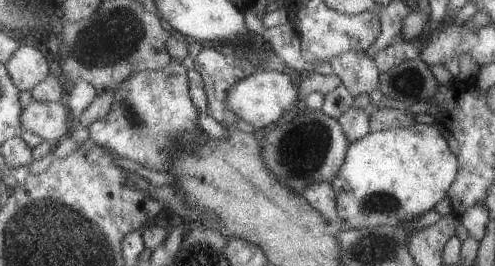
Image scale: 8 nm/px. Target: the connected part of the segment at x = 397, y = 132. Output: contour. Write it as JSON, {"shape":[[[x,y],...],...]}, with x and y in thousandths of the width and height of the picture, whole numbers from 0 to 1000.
{"shape":[[[836,462],[826,477],[796,477],[790,485],[770,492],[747,492],[737,515],[731,515],[727,530],[713,534],[707,545],[705,571],[697,594],[697,617],[691,620],[689,647],[669,684],[677,707],[681,729],[683,805],[691,789],[689,816],[693,820],[695,846],[701,857],[743,857],[762,853],[768,846],[802,846],[808,838],[822,838],[834,831],[838,820],[851,816],[855,805],[867,801],[887,759],[893,759],[901,737],[907,737],[907,707],[921,677],[927,643],[927,602],[921,579],[913,575],[897,504],[897,485],[873,466]]]}

